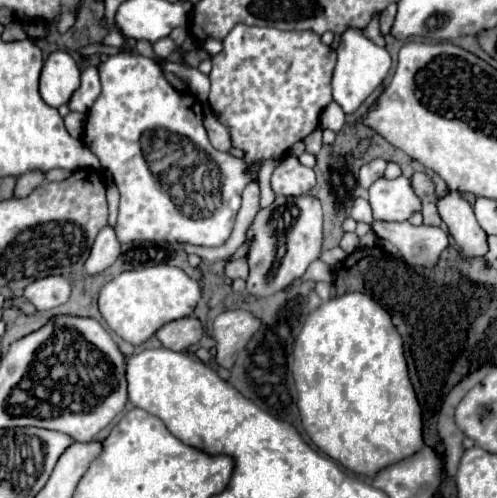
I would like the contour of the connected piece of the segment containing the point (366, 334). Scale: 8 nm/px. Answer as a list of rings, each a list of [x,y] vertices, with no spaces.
[[[346,293],[342,297],[330,299],[320,309],[316,309],[308,315],[308,319],[302,327],[302,333],[298,335],[298,339],[294,343],[294,381],[296,381],[296,391],[298,391],[300,419],[302,419],[302,425],[308,433],[308,437],[312,439],[312,443],[320,451],[324,451],[328,457],[338,461],[344,469],[348,469],[356,475],[372,477],[372,475],[376,475],[376,471],[380,471],[380,467],[388,467],[388,463],[398,463],[400,459],[408,459],[408,455],[414,455],[416,451],[420,451],[420,447],[424,447],[422,409],[418,405],[416,393],[414,393],[410,377],[408,377],[408,367],[406,367],[406,359],[404,359],[404,349],[402,349],[402,337],[398,335],[396,327],[392,325],[390,315],[370,295],[366,295],[366,293]]]

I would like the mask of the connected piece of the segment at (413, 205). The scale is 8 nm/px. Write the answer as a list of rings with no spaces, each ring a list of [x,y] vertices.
[[[398,177],[386,181],[378,179],[370,187],[370,205],[374,211],[374,219],[382,221],[406,221],[414,213],[420,213],[420,197],[412,189],[406,177]]]

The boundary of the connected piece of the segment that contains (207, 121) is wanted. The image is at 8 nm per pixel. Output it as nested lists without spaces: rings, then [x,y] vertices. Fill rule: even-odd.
[[[204,115],[204,125],[210,137],[210,143],[218,149],[218,151],[230,151],[232,149],[232,139],[228,135],[228,127],[224,127],[224,123],[220,123],[214,115]]]

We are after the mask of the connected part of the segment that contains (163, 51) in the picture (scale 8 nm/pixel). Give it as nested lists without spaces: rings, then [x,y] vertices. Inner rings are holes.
[[[168,37],[168,39],[158,39],[158,41],[154,43],[154,53],[156,53],[156,57],[158,57],[158,59],[168,59],[170,47],[174,49],[174,41],[172,41],[170,37]]]

